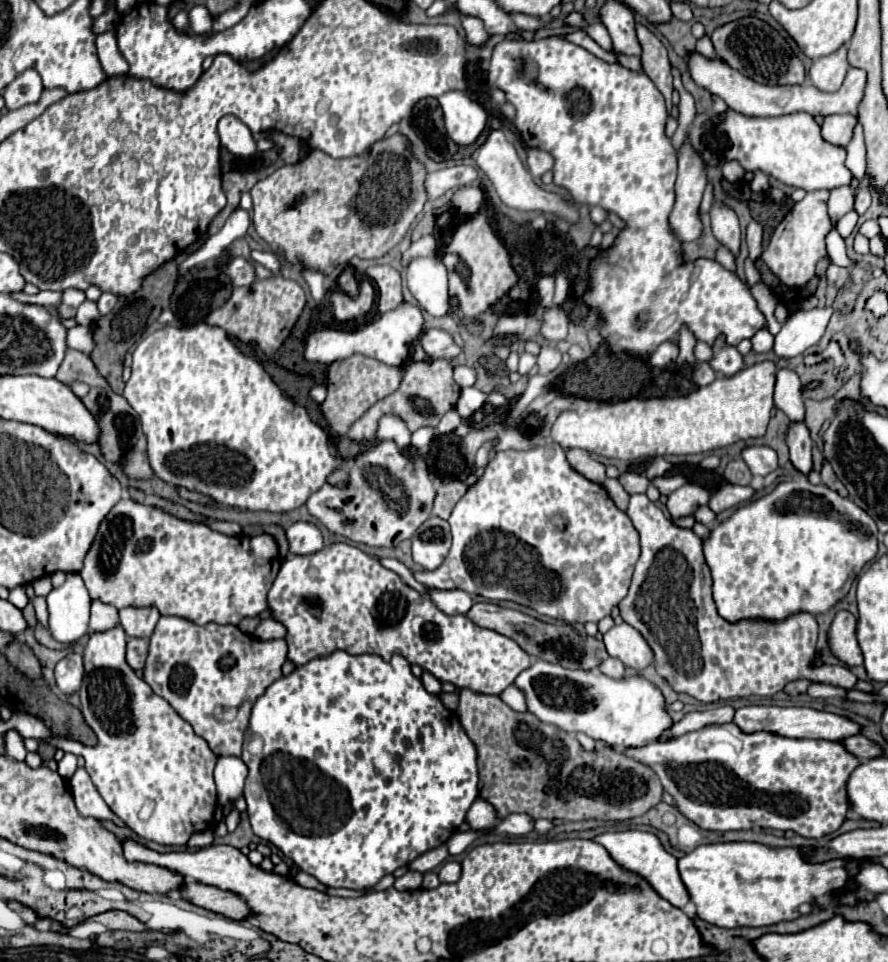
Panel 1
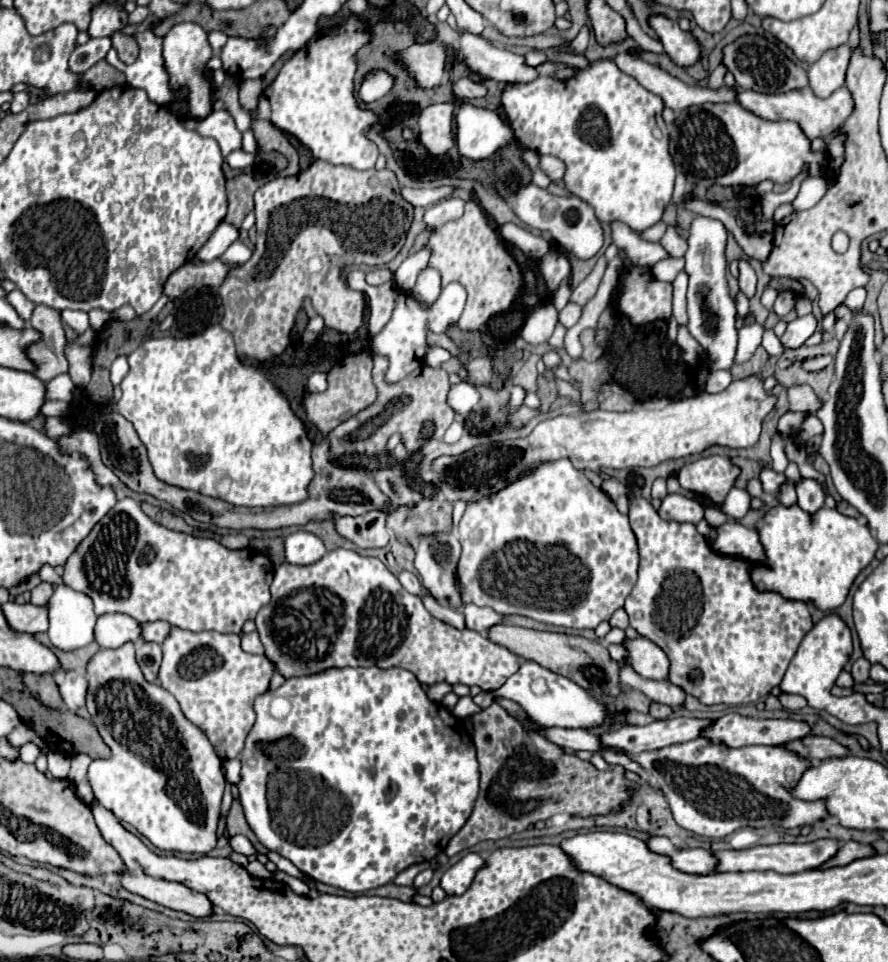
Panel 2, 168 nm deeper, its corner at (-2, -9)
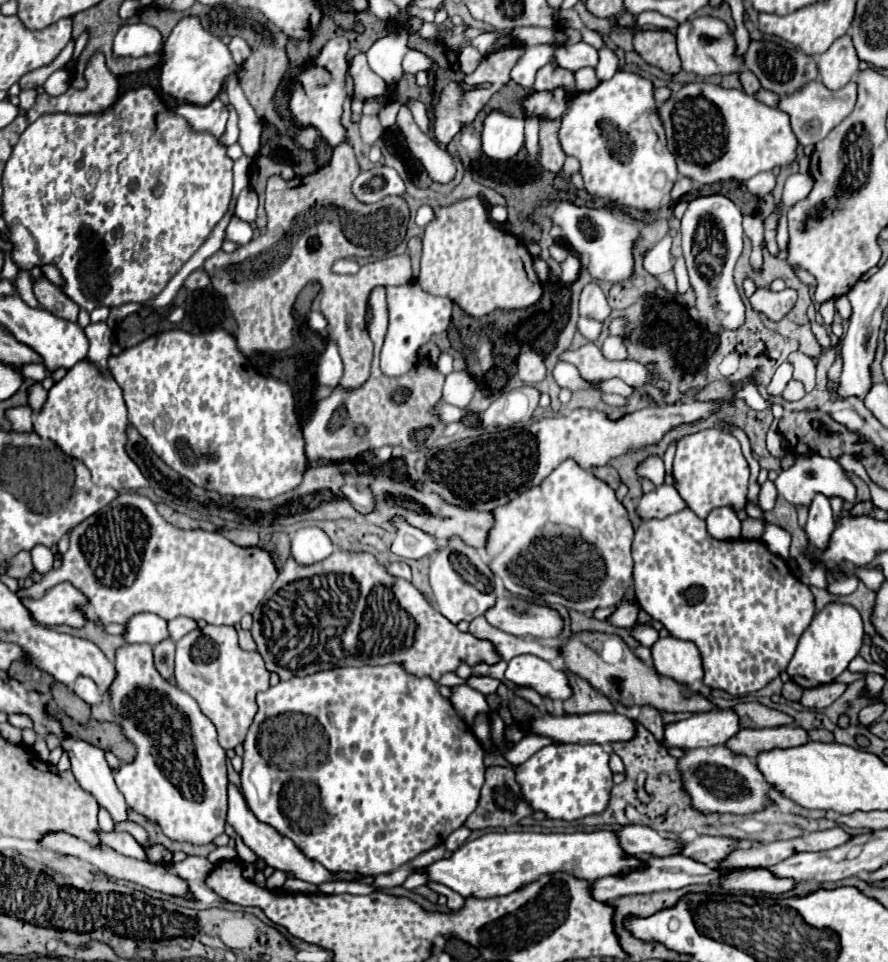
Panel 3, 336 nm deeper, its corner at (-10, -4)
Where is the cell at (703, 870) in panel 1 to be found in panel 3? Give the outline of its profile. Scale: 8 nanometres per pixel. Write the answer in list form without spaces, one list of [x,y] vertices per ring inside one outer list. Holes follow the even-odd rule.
[[[628,824],[620,830],[616,830],[616,836],[620,838],[620,848],[626,854],[648,854],[648,856],[672,856],[680,852],[680,844],[672,838],[660,836],[656,830],[648,826]]]

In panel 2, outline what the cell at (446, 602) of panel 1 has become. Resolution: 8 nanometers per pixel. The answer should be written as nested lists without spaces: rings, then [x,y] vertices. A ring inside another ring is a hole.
[[[464,605],[464,619],[466,619],[466,627],[484,633],[488,627],[502,623],[502,615],[496,613],[490,607],[476,607],[476,605]]]

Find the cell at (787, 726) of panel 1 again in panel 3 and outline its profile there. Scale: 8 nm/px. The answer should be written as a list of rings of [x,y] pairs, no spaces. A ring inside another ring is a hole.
[[[712,710],[694,714],[680,722],[664,724],[662,746],[666,748],[708,748],[724,744],[740,730],[734,710]]]

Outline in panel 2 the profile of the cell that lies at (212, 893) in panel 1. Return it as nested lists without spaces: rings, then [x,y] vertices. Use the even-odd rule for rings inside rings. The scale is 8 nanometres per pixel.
[[[122,873],[120,875],[122,885],[136,893],[142,895],[154,903],[160,903],[164,907],[184,911],[192,917],[204,919],[212,915],[212,903],[206,895],[200,895],[192,891],[190,887],[176,883],[176,881],[166,881],[166,879],[152,879],[148,875],[136,875],[136,873]]]

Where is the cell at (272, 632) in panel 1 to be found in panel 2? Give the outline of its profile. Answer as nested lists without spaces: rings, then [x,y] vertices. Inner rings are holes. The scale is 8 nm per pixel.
[[[248,633],[248,635],[242,635],[242,649],[246,653],[256,653],[256,655],[262,655],[264,653],[264,645],[260,643],[260,637],[254,633]]]

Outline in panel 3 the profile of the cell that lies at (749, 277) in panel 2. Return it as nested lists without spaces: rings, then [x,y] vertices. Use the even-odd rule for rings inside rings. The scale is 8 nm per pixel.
[[[760,288],[750,298],[752,308],[756,312],[764,314],[772,322],[782,320],[792,310],[794,302],[796,302],[796,290],[790,290],[790,288],[786,288],[782,292],[772,292],[772,290]]]

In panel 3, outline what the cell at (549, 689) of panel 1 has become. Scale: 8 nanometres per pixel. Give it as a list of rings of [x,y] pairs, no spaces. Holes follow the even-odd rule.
[[[520,654],[508,662],[504,678],[518,686],[534,688],[540,696],[550,696],[552,700],[566,700],[572,696],[572,688],[564,672],[556,670],[550,662],[532,656]]]

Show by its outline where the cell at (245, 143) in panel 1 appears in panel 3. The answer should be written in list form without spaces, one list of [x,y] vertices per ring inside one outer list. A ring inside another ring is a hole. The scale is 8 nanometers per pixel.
[[[214,98],[206,106],[178,104],[176,108],[172,108],[172,112],[182,116],[194,132],[210,132],[214,136],[220,136],[224,132],[228,120],[228,110],[218,98]]]

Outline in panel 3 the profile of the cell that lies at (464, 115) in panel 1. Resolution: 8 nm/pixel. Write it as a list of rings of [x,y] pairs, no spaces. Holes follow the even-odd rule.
[[[500,112],[488,114],[482,132],[482,150],[488,158],[506,162],[524,146],[524,120]]]

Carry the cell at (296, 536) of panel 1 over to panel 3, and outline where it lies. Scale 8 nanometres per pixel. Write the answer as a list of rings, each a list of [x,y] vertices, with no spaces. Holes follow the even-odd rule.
[[[314,526],[300,528],[292,538],[292,558],[300,566],[316,564],[328,558],[334,550],[336,546],[332,544],[332,540],[320,528],[314,528]]]

